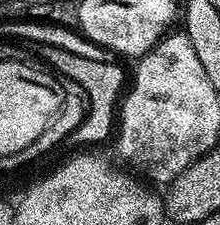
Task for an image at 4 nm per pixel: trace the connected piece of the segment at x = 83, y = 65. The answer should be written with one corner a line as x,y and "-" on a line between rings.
42,44
39,48
39,56
42,61
58,77
66,81
74,80
76,87
80,89
87,101
85,120
78,126
75,140
81,144
97,144
109,136
109,131
114,131
115,121
119,116
119,101
127,88
127,76
125,72
112,59
107,62
94,62
91,58
83,58
79,54
71,54
71,50
63,50
54,44

